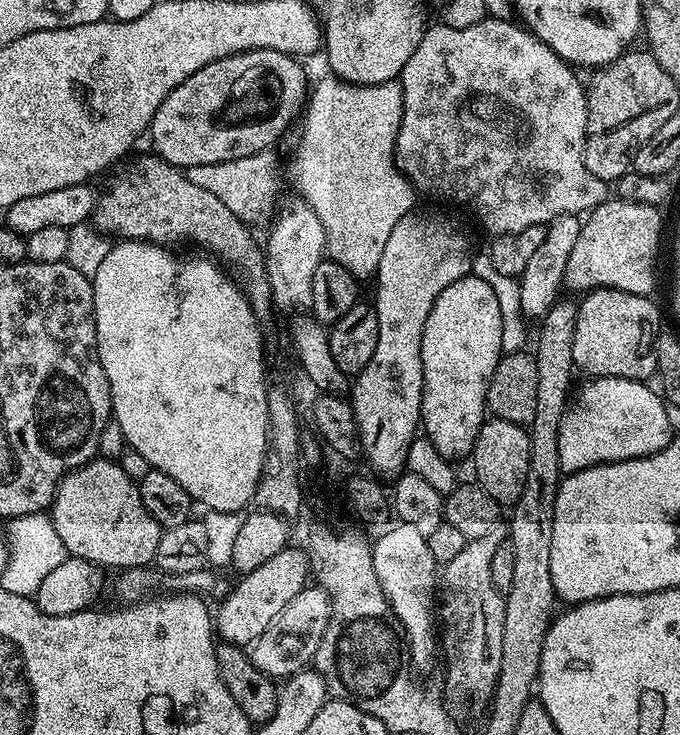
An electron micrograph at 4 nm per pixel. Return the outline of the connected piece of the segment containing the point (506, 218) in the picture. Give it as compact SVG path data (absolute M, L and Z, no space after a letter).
M485 18L478 26L466 26L466 30L454 30L443 22L425 27L418 50L410 54L410 62L398 77L402 86L402 122L396 139L396 167L404 173L417 193L441 196L456 204L465 204L480 219L480 224L493 237L505 236L526 230L530 226L547 226L559 216L587 214L609 199L610 188L605 181L594 178L586 170L584 143L586 142L586 118L588 117L588 94L585 81L579 80L577 69L554 54L550 46L537 39L519 23L511 24L508 18Z

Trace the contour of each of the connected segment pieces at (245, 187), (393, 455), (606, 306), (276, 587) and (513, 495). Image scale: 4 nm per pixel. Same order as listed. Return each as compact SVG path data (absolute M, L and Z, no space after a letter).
M265 150L250 154L246 158L234 158L230 162L218 162L210 166L194 166L186 174L194 186L202 186L214 194L232 213L238 214L240 221L249 226L256 224L271 225L278 207L280 192L280 164L276 161L275 151Z
M413 210L404 216L386 238L386 250L382 250L382 262L378 262L374 277L378 346L374 346L374 358L350 384L360 451L373 473L396 474L407 465L408 451L421 423L424 367L420 339L426 318L438 294L450 282L458 282L473 271L472 244L467 234L444 216L419 216L418 212Z
M593 288L579 301L577 326L574 328L573 362L581 372L589 372L589 377L613 376L627 380L647 381L648 376L655 377L656 337L661 331L660 312L656 309L655 299L638 294L630 294L613 288Z
M286 547L274 554L274 558L258 566L258 570L245 572L239 579L219 601L217 608L220 609L215 609L214 632L225 643L251 646L260 637L262 630L266 630L266 626L270 626L270 622L274 622L274 618L286 610L294 594L301 592L309 583L310 561L307 551L303 547Z
M485 419L484 425L478 430L478 438L470 453L472 468L476 471L475 483L480 485L490 498L494 498L502 506L512 506L522 494L526 484L527 471L530 467L531 438L529 429L522 424Z

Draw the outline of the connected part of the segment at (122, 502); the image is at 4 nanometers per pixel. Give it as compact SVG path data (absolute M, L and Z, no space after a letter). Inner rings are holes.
M93 458L89 464L75 468L60 479L56 487L56 496L52 500L50 515L54 522L54 530L58 530L58 538L66 546L69 556L77 556L88 560L91 564L99 564L101 569L116 568L147 568L154 561L162 529L160 523L154 519L142 506L140 489L137 481L126 474L115 460Z

